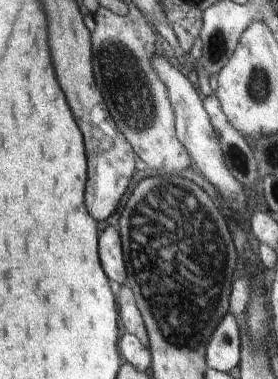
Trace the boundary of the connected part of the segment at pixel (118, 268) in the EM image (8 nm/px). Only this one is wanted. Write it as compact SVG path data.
M108 226L100 234L100 262L110 280L116 280L120 284L126 284L126 268L124 268L124 258L122 258L122 242L120 234Z

